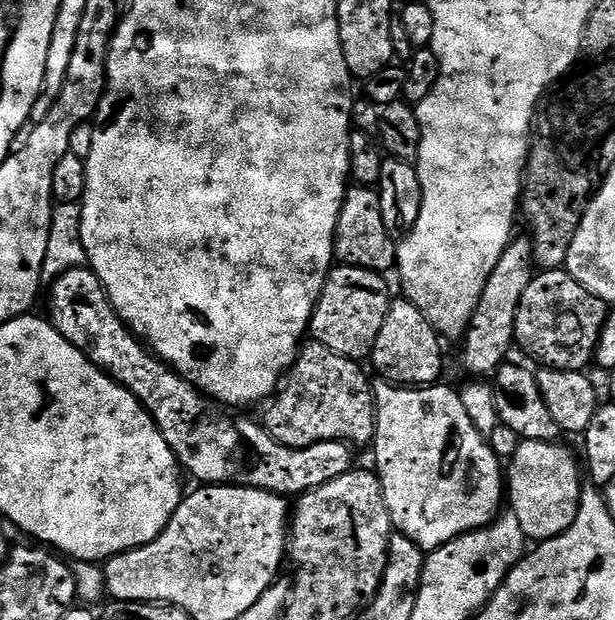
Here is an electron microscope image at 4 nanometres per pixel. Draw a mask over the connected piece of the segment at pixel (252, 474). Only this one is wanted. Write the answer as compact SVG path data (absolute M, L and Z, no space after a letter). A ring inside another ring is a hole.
M90 267L70 268L68 272L52 281L49 288L51 288L51 313L49 313L51 325L70 344L77 346L77 350L81 350L85 358L92 360L102 372L114 378L122 388L128 388L143 403L143 409L155 419L155 424L161 430L165 442L169 442L173 454L179 459L180 469L188 477L191 475L193 479L199 480L195 482L200 485L236 484L242 488L264 488L278 496L299 498L304 493L325 486L335 478L349 474L356 467L355 456L351 453L352 445L345 441L321 441L304 448L290 448L277 442L277 438L273 438L273 434L269 434L269 430L264 428L258 419L231 420L230 411L224 410L216 401L204 396L187 377L159 359L124 324L123 319L115 312L115 307L111 305L105 286Z

